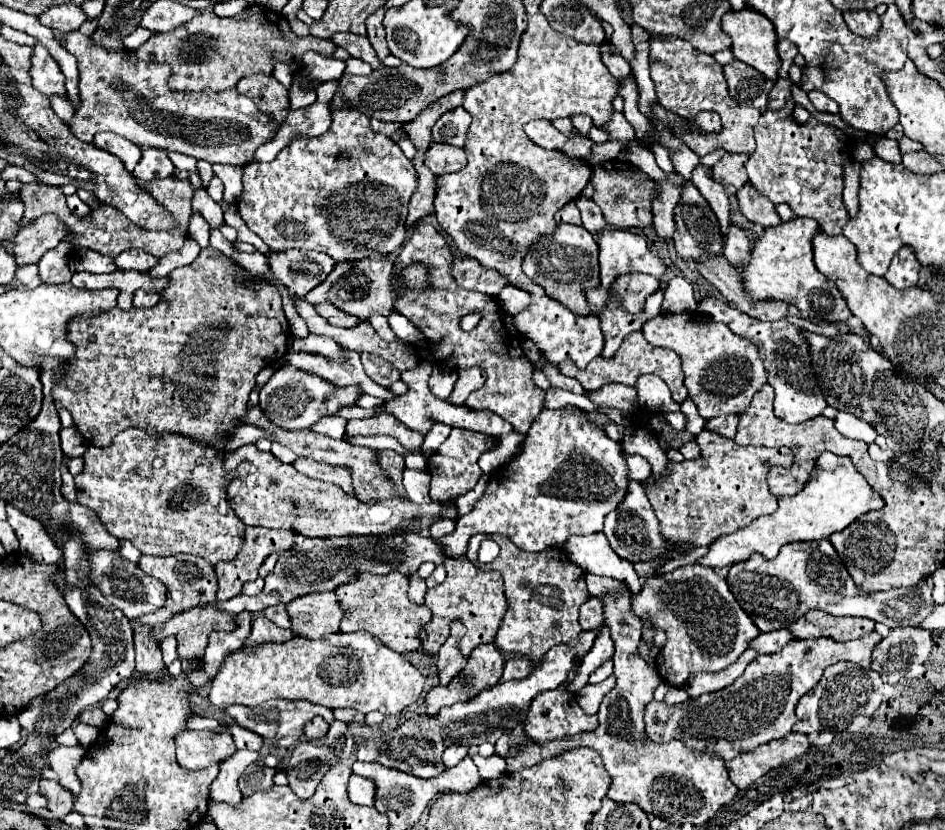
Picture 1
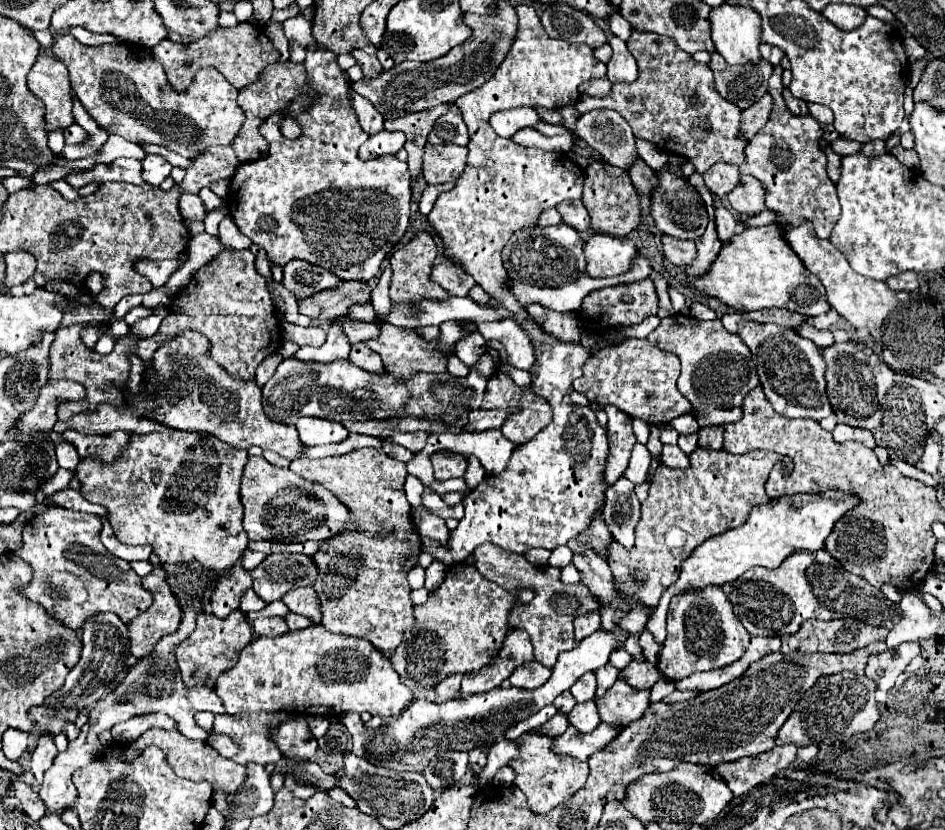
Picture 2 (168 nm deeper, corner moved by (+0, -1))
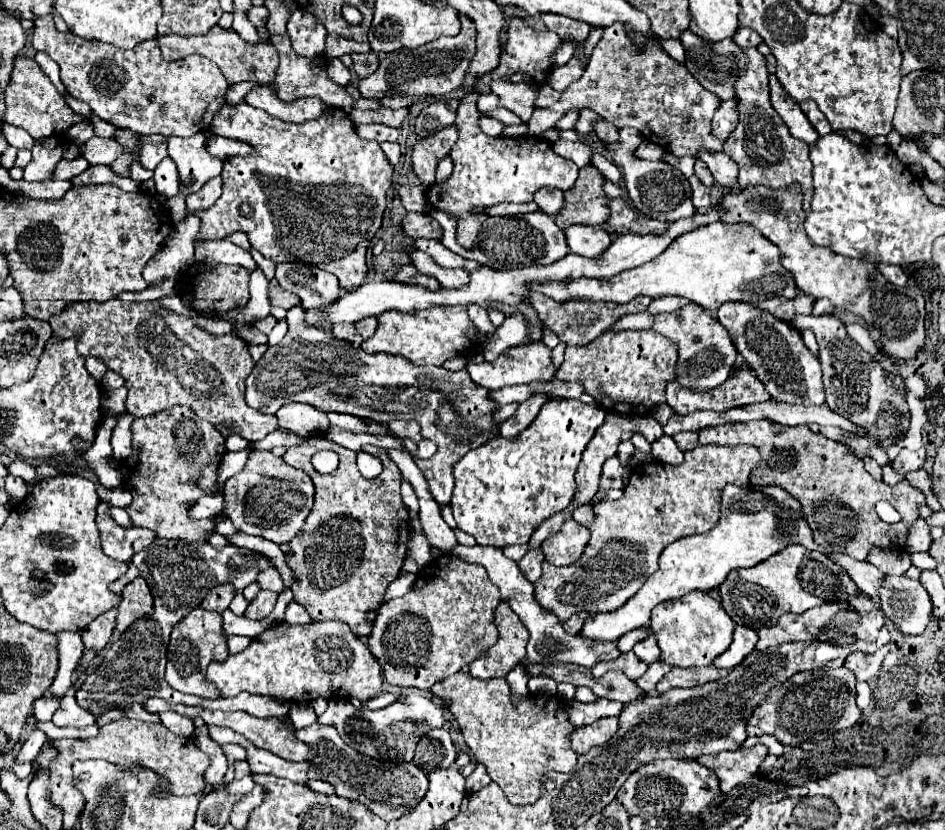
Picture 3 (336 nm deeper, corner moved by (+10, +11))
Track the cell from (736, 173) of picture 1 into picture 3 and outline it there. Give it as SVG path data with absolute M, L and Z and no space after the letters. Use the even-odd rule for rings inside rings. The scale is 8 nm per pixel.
M695 160L695 176L705 184L705 186L713 186L713 176L711 176L711 172L709 172L709 168L705 166L705 162L701 162L701 160Z

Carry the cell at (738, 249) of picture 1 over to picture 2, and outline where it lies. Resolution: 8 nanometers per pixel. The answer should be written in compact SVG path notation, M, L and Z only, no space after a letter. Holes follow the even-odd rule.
M717 196L713 198L713 202L715 202L715 226L717 226L719 240L721 240L721 242L727 242L727 240L733 238L737 222L735 222L735 218L731 216L731 212L721 204L721 200L719 200Z

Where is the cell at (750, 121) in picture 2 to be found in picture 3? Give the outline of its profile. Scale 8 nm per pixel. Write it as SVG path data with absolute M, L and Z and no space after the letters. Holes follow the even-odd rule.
M731 98L731 100L721 102L717 114L713 116L713 134L717 138L725 140L731 134L731 130L737 126L737 122L739 122L737 106L739 106L739 100L737 98Z

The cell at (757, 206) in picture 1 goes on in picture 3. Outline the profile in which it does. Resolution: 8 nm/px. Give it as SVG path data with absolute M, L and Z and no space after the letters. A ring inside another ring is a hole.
M699 154L699 158L709 166L715 182L719 186L725 188L737 188L737 174L739 174L739 166L733 158L729 158L727 154Z

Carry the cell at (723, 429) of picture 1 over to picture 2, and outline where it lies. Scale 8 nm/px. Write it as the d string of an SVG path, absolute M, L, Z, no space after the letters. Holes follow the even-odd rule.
M707 426L699 430L699 446L705 450L719 450L723 448L723 428L721 426Z

